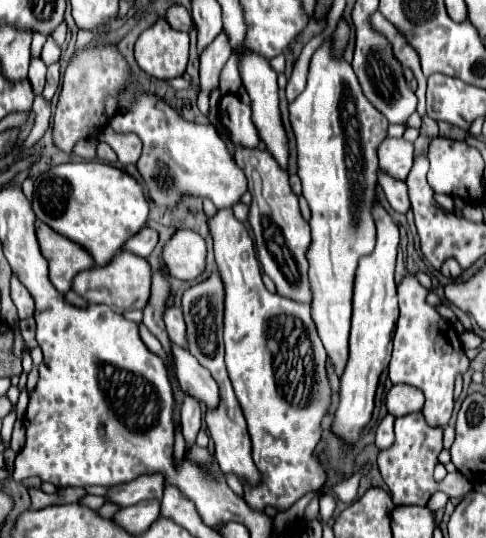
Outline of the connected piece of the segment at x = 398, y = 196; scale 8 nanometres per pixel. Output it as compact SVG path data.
M378 168L378 184L382 186L390 206L396 210L396 212L402 212L406 214L410 210L410 200L408 200L408 188L402 180L394 180L390 178L388 174L384 174L380 168Z

